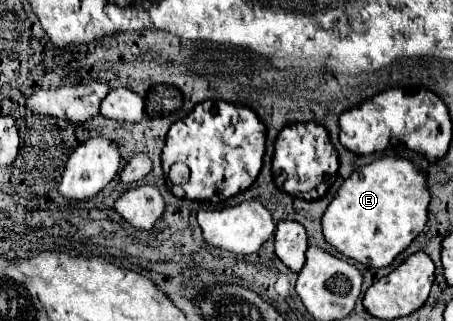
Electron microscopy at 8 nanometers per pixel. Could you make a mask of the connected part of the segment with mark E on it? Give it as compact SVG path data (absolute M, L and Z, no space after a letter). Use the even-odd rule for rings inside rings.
M382 156L352 172L322 218L324 238L344 256L370 268L384 268L404 252L428 222L430 192L426 176L404 156Z

